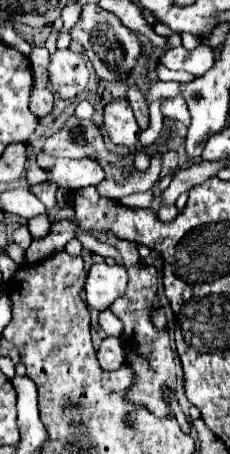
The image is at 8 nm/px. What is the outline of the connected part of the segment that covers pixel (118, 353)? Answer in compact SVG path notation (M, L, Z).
M106 337L96 351L96 359L104 371L114 371L118 369L126 359L124 359L124 347L118 337Z

